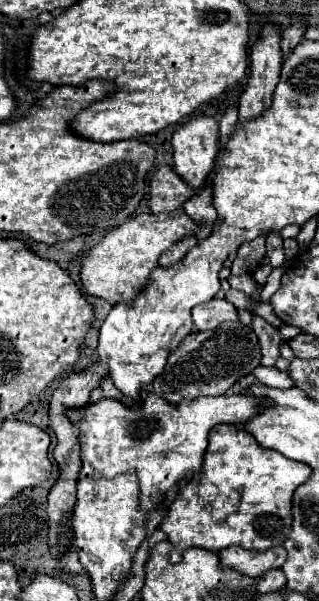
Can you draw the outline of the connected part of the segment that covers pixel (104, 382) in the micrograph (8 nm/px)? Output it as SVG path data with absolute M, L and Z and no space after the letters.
M102 378L100 384L92 390L90 400L96 402L96 400L100 400L100 398L124 398L124 394L122 394L114 384L112 384L110 378Z

